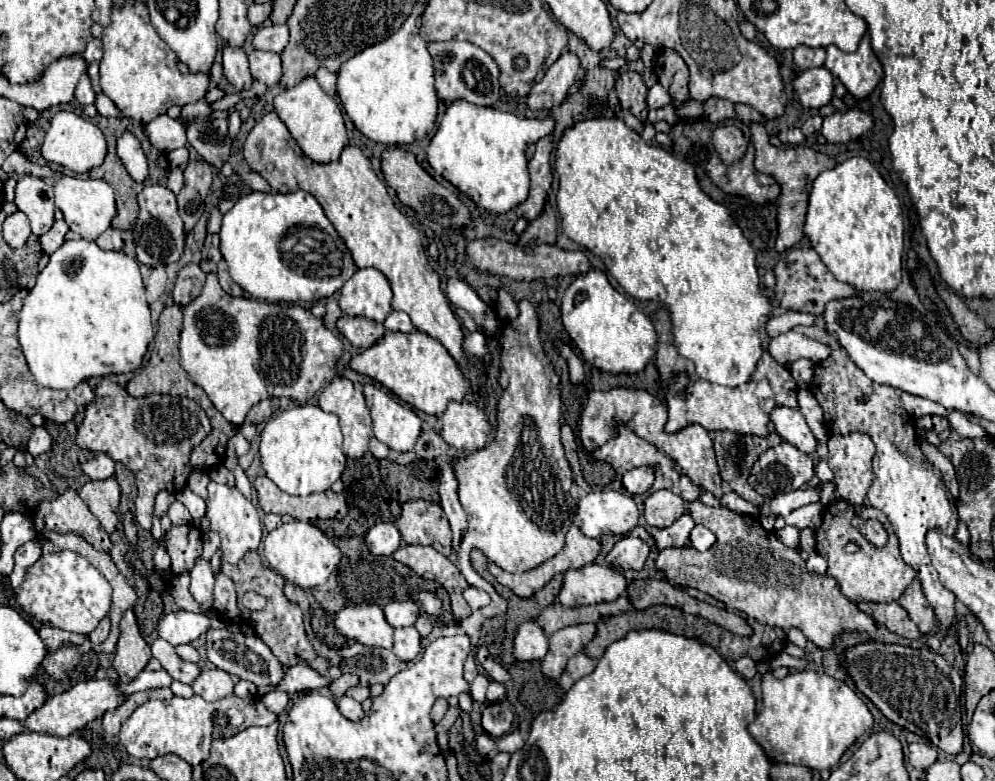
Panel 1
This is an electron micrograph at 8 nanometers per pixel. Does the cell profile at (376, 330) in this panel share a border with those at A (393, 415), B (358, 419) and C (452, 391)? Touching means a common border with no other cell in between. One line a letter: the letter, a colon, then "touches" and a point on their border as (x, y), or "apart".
A: apart
B: apart
C: touches (372, 344)

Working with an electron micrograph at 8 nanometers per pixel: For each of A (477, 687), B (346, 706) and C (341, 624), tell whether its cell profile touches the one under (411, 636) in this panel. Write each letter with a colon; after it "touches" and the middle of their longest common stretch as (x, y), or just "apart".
A: apart
B: apart
C: touches (393, 639)

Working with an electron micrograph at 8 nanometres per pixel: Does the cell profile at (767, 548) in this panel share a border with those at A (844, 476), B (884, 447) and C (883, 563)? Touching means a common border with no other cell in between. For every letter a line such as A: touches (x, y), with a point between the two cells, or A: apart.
A: apart
B: apart
C: touches (840, 590)

